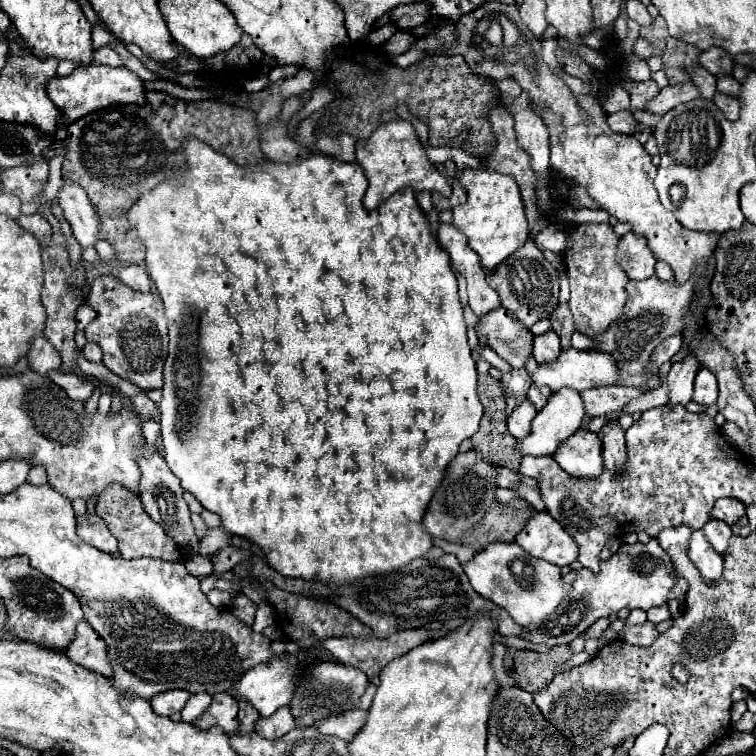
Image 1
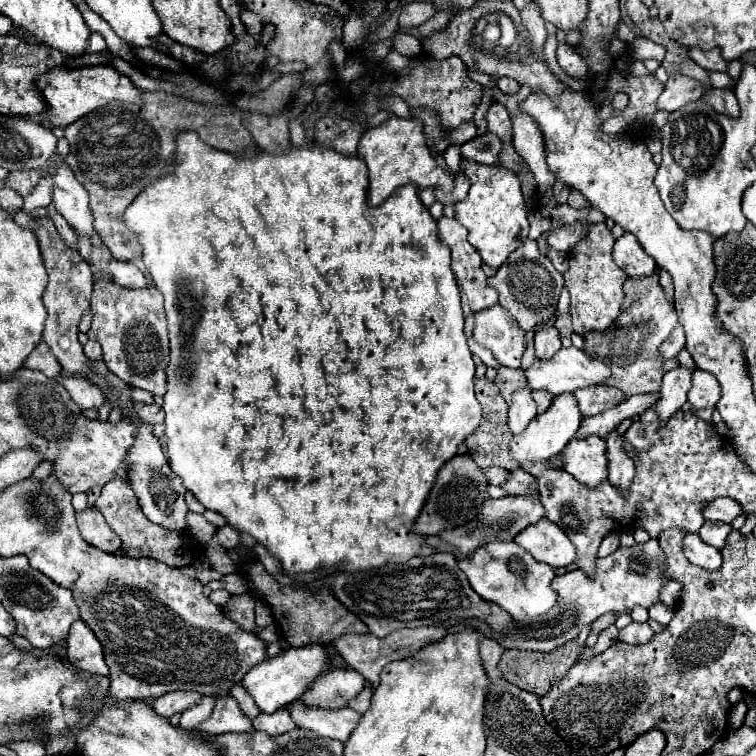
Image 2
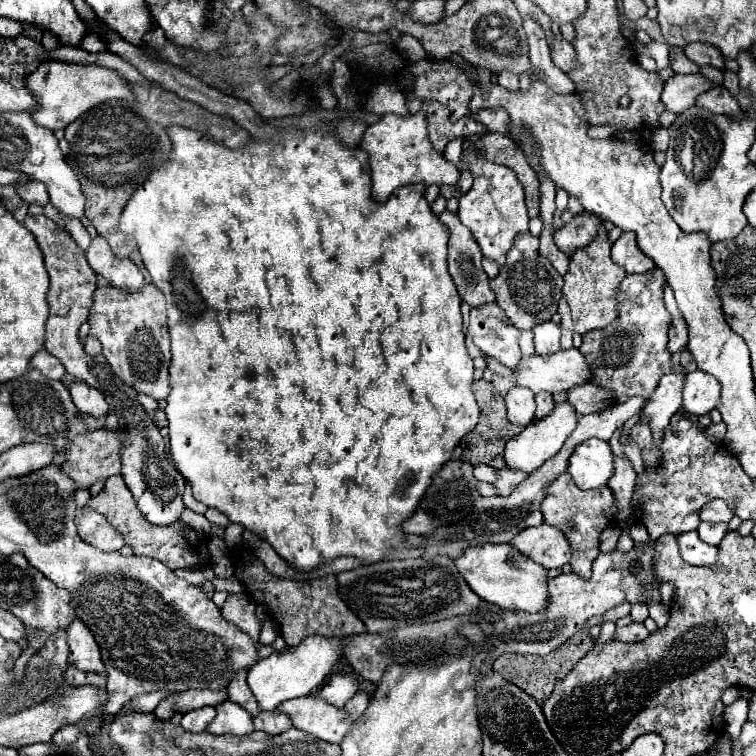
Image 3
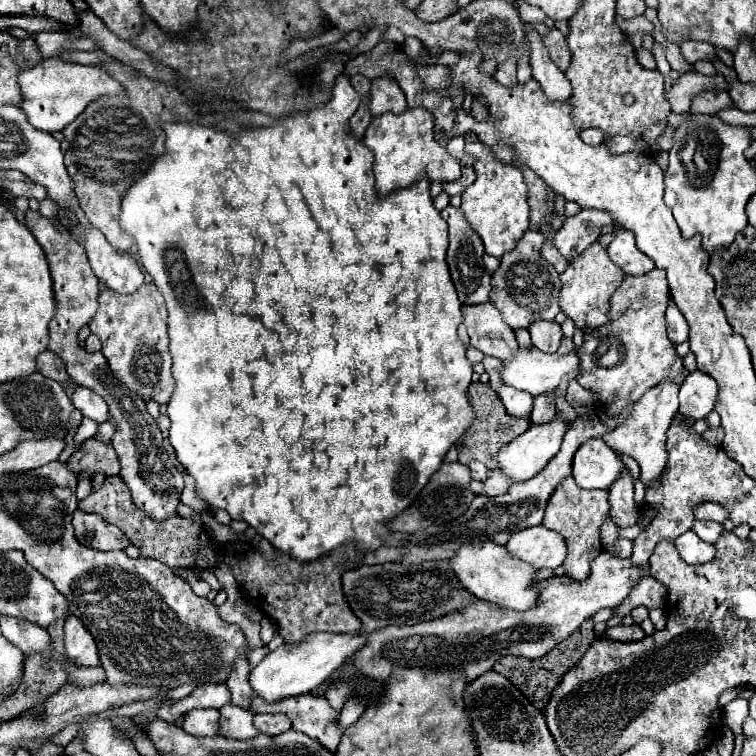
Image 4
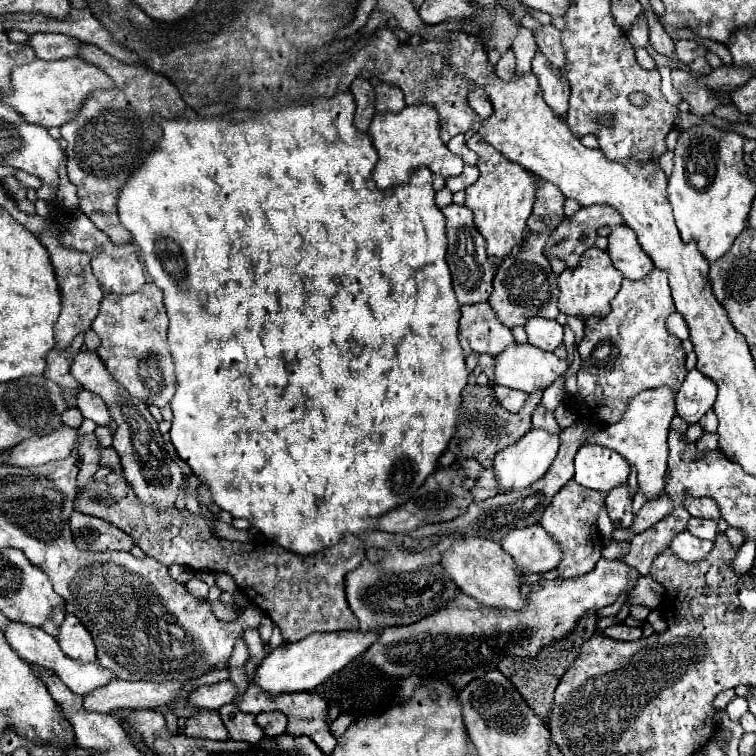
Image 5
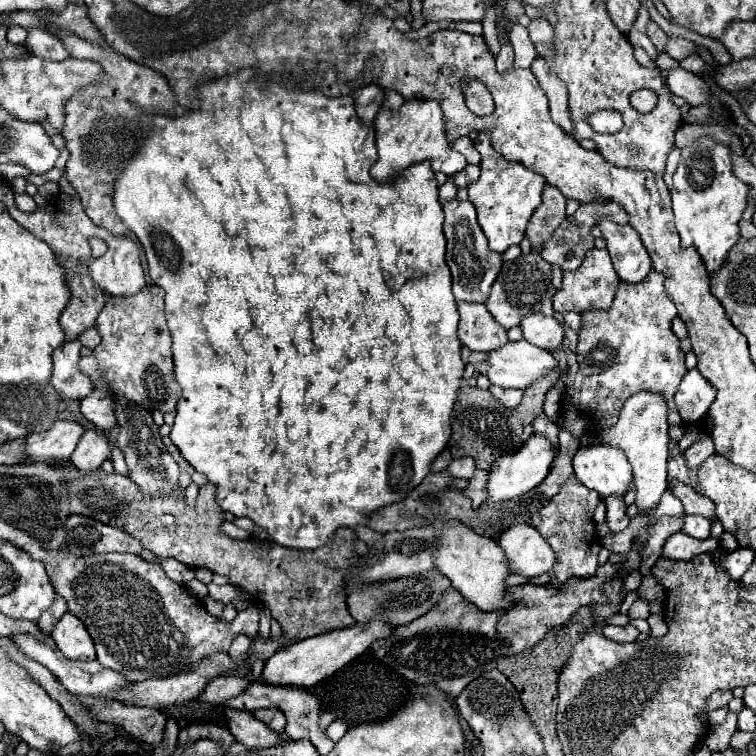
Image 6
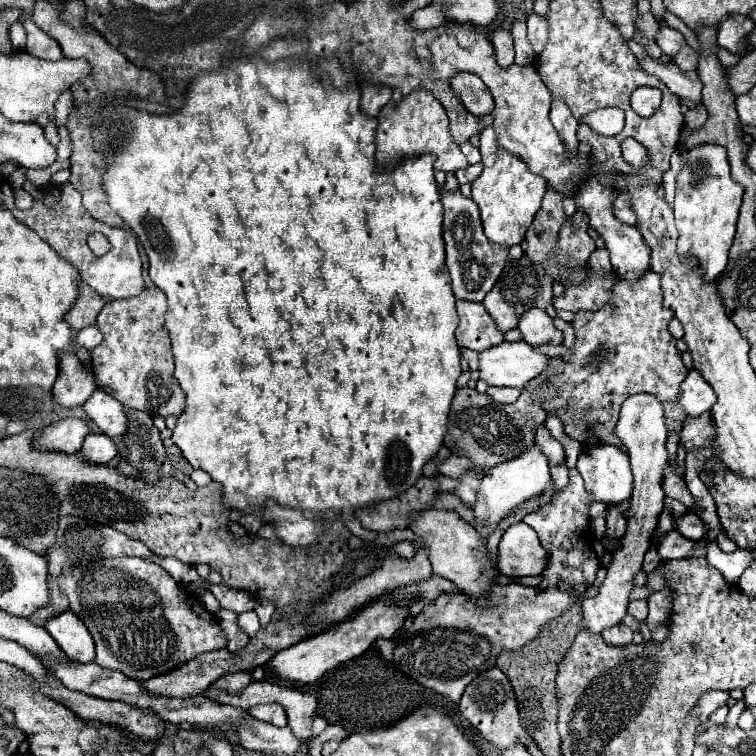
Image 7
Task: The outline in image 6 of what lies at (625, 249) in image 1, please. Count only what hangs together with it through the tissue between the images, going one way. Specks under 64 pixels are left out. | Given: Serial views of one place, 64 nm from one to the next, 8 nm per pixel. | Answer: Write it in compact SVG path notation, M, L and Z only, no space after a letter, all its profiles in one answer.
M602 218L596 224L602 232L602 238L608 244L608 252L620 280L624 282L644 280L644 276L652 270L652 264L650 254L644 248L638 232L630 224L620 226L608 218Z

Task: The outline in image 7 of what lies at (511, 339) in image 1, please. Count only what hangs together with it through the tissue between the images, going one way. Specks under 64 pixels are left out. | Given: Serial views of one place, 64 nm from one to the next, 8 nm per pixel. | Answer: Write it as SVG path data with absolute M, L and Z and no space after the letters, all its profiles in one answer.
M458 300L456 310L460 318L456 328L456 340L460 346L480 352L504 342L504 334L496 328L494 320L488 316L482 304Z

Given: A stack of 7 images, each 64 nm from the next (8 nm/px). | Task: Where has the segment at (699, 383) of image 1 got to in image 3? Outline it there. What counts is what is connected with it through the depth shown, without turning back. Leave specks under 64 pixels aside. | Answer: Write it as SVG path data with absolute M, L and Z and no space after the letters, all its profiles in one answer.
M696 370L686 374L686 384L682 390L682 410L692 416L708 414L720 398L720 384L714 376Z

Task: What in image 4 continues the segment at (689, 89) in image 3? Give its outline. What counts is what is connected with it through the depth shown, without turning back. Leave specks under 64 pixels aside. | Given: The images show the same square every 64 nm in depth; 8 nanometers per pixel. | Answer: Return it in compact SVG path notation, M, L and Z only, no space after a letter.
M686 72L684 76L680 76L672 84L668 100L670 100L672 112L682 114L682 112L688 112L692 96L696 96L696 92L702 92L702 90L728 90L728 88L730 88L730 84L726 82L726 78L722 74L702 76L698 72Z

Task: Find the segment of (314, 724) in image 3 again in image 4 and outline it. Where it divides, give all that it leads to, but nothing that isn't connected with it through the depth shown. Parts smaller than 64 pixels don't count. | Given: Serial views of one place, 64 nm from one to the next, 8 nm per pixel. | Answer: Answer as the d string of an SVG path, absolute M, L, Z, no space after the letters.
M254 692L248 710L254 714L266 714L266 712L286 714L292 720L292 730L312 736L330 752L336 750L342 736L342 730L336 726L340 714L328 704L326 698L314 694L290 696L274 704L268 704Z

